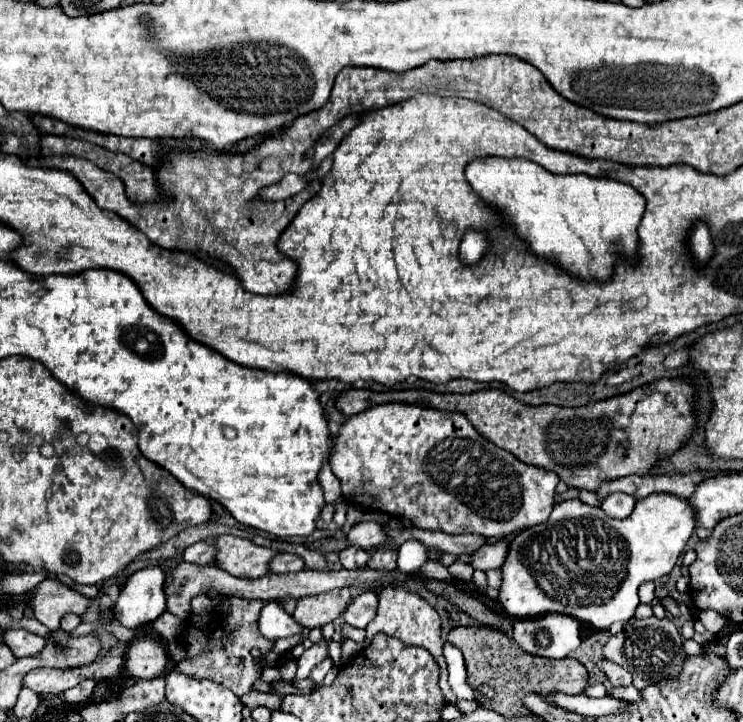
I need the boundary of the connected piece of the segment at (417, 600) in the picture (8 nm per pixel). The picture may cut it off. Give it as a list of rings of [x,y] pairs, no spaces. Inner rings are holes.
[[[388,586],[385,589],[381,589],[378,594],[378,609],[375,619],[365,627],[365,631],[367,631],[367,639],[371,639],[375,633],[381,631],[381,633],[387,633],[387,635],[399,639],[401,643],[427,649],[437,659],[437,663],[441,667],[439,685],[441,685],[441,691],[445,695],[445,701],[453,703],[453,705],[457,703],[457,697],[455,697],[453,689],[447,683],[447,665],[445,665],[443,641],[441,641],[441,617],[439,617],[439,613],[425,599],[421,599],[419,595],[401,587]]]

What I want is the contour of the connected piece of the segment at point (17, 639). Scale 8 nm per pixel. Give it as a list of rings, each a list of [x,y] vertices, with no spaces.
[[[11,629],[5,633],[5,643],[11,647],[15,657],[31,657],[35,653],[41,653],[45,647],[45,639],[29,633],[25,629]]]

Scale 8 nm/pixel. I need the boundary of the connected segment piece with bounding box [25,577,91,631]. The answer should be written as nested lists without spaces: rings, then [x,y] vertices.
[[[51,577],[43,579],[33,591],[25,593],[25,597],[35,613],[35,619],[47,625],[51,631],[59,629],[63,615],[81,615],[91,603],[91,599],[85,599],[73,587],[67,587],[65,583]]]

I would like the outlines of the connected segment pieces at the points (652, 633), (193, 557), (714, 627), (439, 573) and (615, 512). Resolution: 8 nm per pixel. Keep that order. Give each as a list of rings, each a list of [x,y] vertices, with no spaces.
[[[657,617],[627,621],[623,629],[607,641],[607,645],[603,647],[603,655],[627,669],[633,675],[633,685],[637,689],[645,689],[647,685],[653,685],[653,681],[675,679],[683,669],[683,661],[687,659],[683,651],[681,631],[673,625],[673,621]]]
[[[205,541],[195,543],[183,551],[183,561],[187,561],[187,563],[207,565],[207,563],[211,563],[211,559],[215,559],[215,549],[211,543],[205,543]]]
[[[697,611],[697,619],[705,625],[705,629],[709,631],[709,633],[719,633],[721,629],[723,629],[723,625],[725,625],[725,617],[721,615],[721,613],[715,613],[715,611]]]
[[[427,561],[427,563],[425,563],[421,569],[419,569],[419,573],[421,573],[421,575],[425,575],[425,577],[429,577],[429,579],[453,581],[453,579],[451,579],[451,575],[447,573],[447,567],[443,567],[443,565],[435,563],[435,561]]]
[[[611,493],[601,503],[601,509],[613,519],[625,519],[633,511],[633,507],[635,507],[635,499],[627,493]]]

